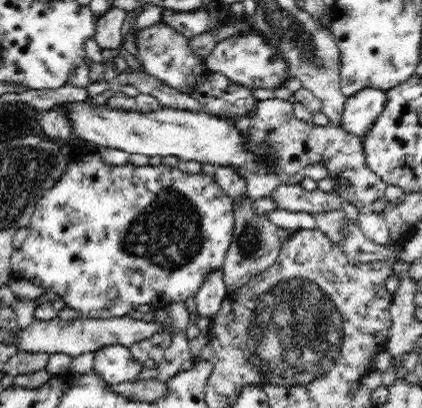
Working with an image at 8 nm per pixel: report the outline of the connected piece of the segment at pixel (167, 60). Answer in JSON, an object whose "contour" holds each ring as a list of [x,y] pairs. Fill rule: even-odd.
{"contour":[[[156,22],[141,30],[135,43],[137,43],[138,61],[141,64],[140,70],[182,93],[191,95],[211,73],[205,64],[204,56],[199,56],[192,50],[190,40],[162,22]]]}

